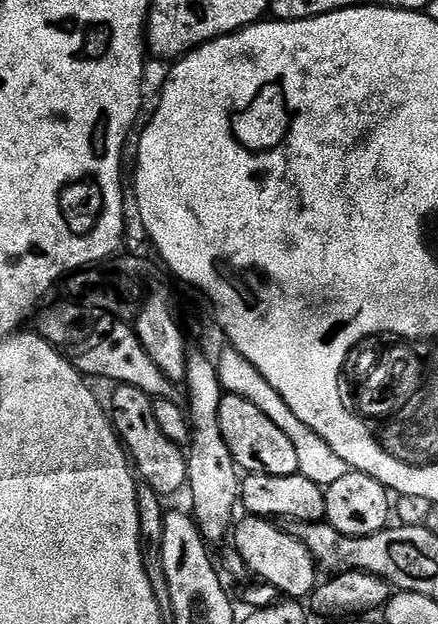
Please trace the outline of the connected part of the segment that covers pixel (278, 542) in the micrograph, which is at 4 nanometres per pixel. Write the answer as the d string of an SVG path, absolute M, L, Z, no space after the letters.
M244 516L235 523L234 526L234 538L236 534L236 542L234 542L234 549L240 553L242 560L246 560L249 571L259 581L269 582L274 584L274 588L278 588L281 595L287 596L292 600L304 600L312 594L318 585L318 567L315 562L312 561L312 553L310 553L306 547L296 539L296 535L289 534L287 529L281 528L280 530L275 521L267 518L257 518L255 516Z

